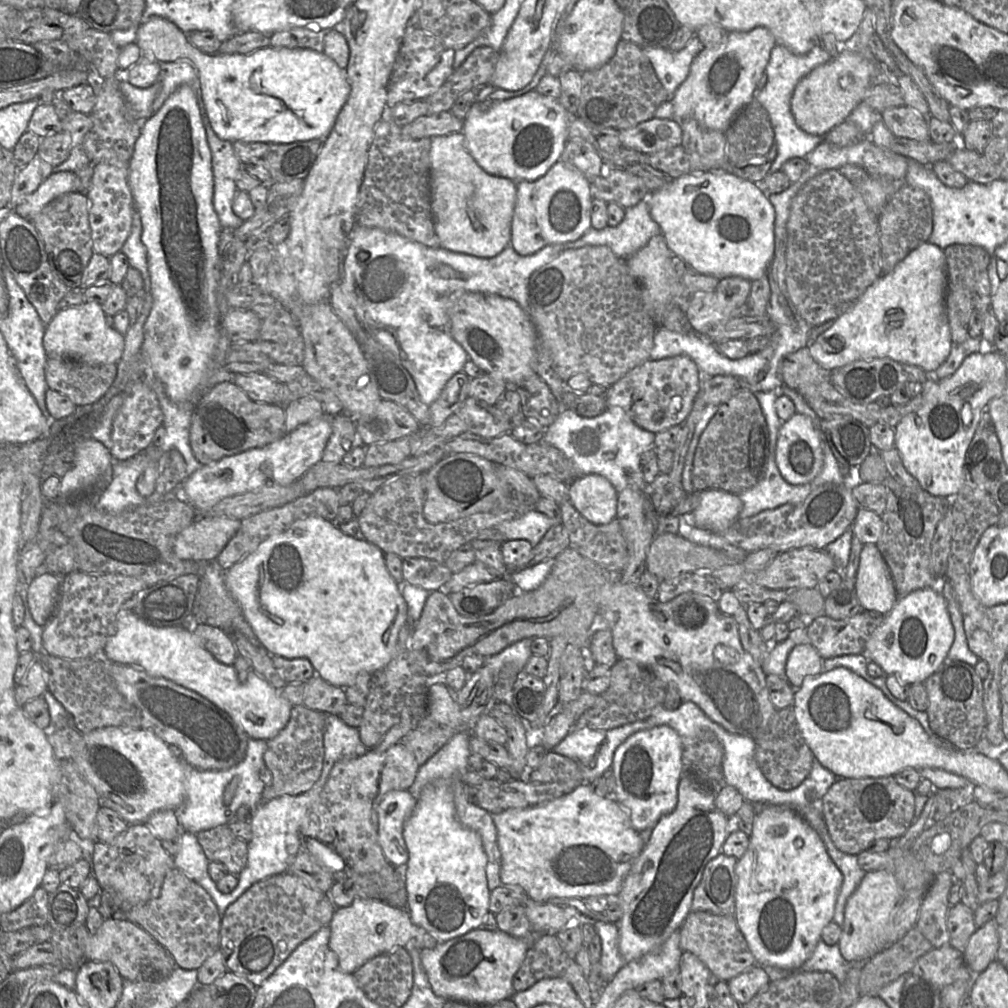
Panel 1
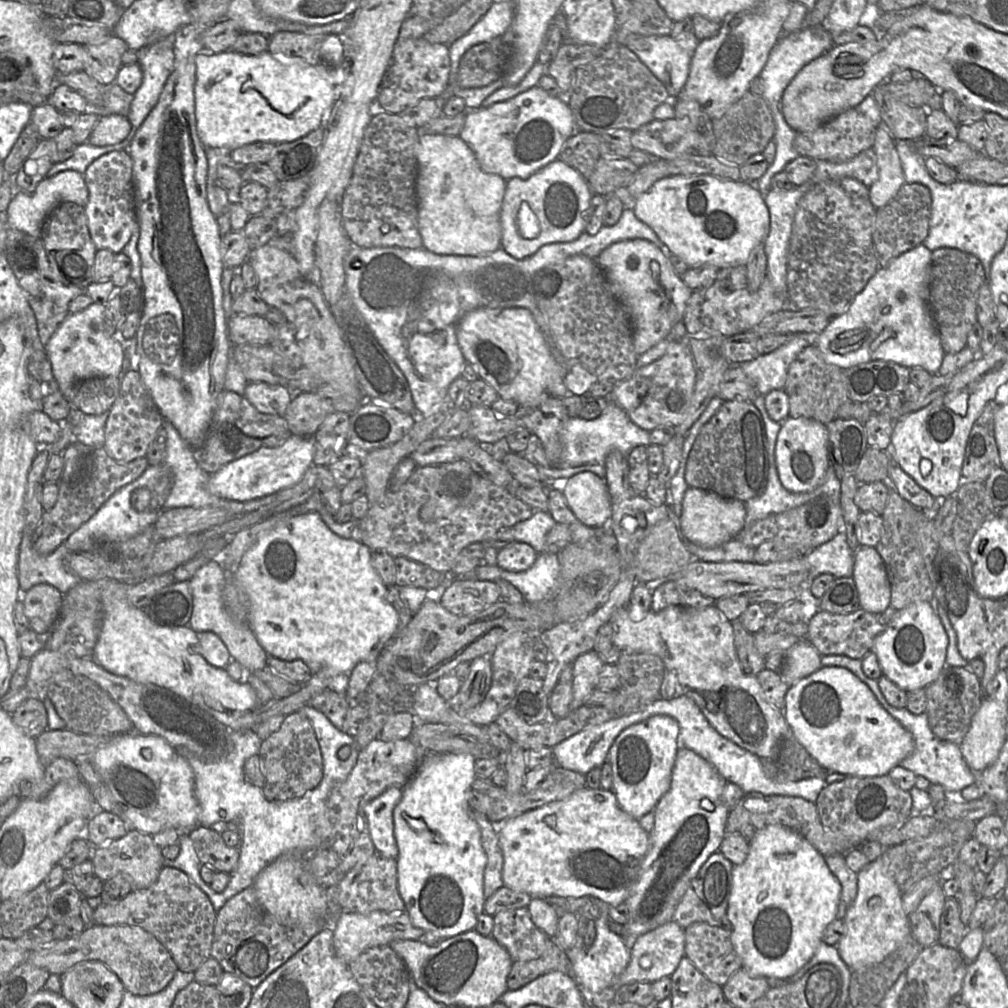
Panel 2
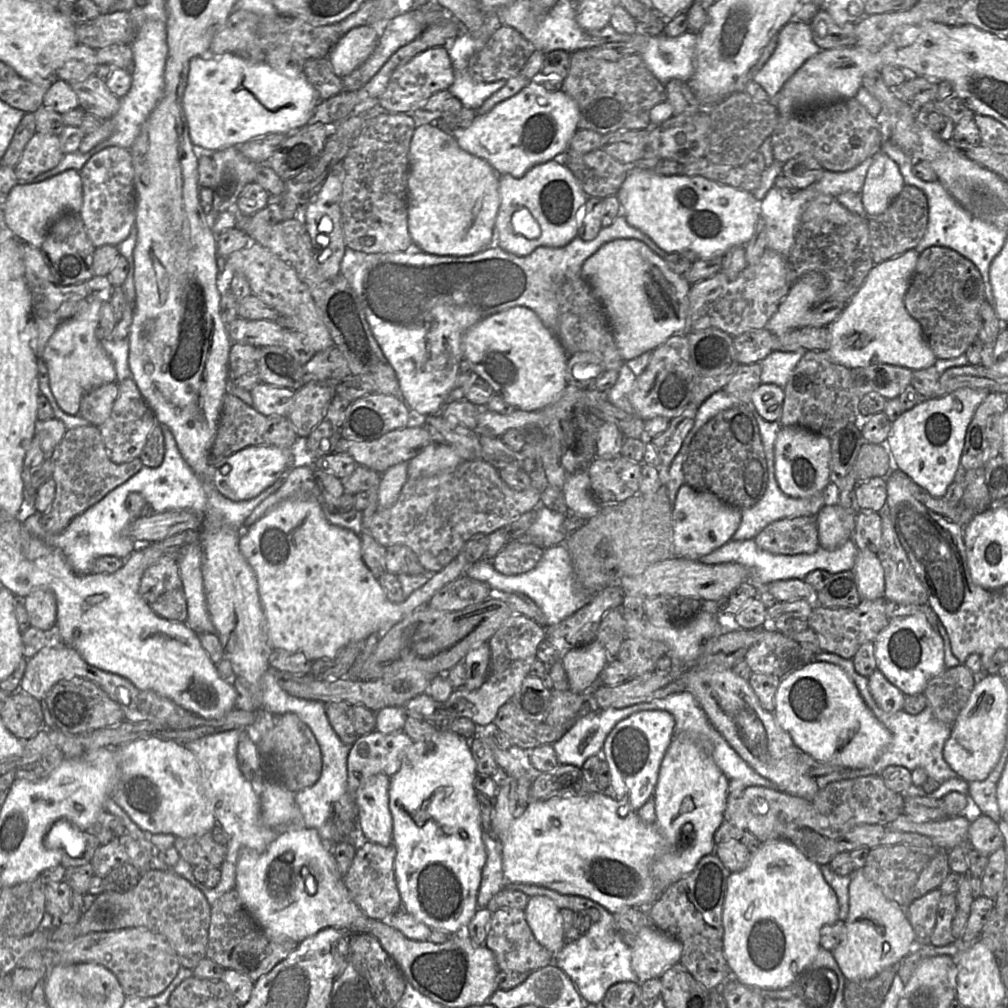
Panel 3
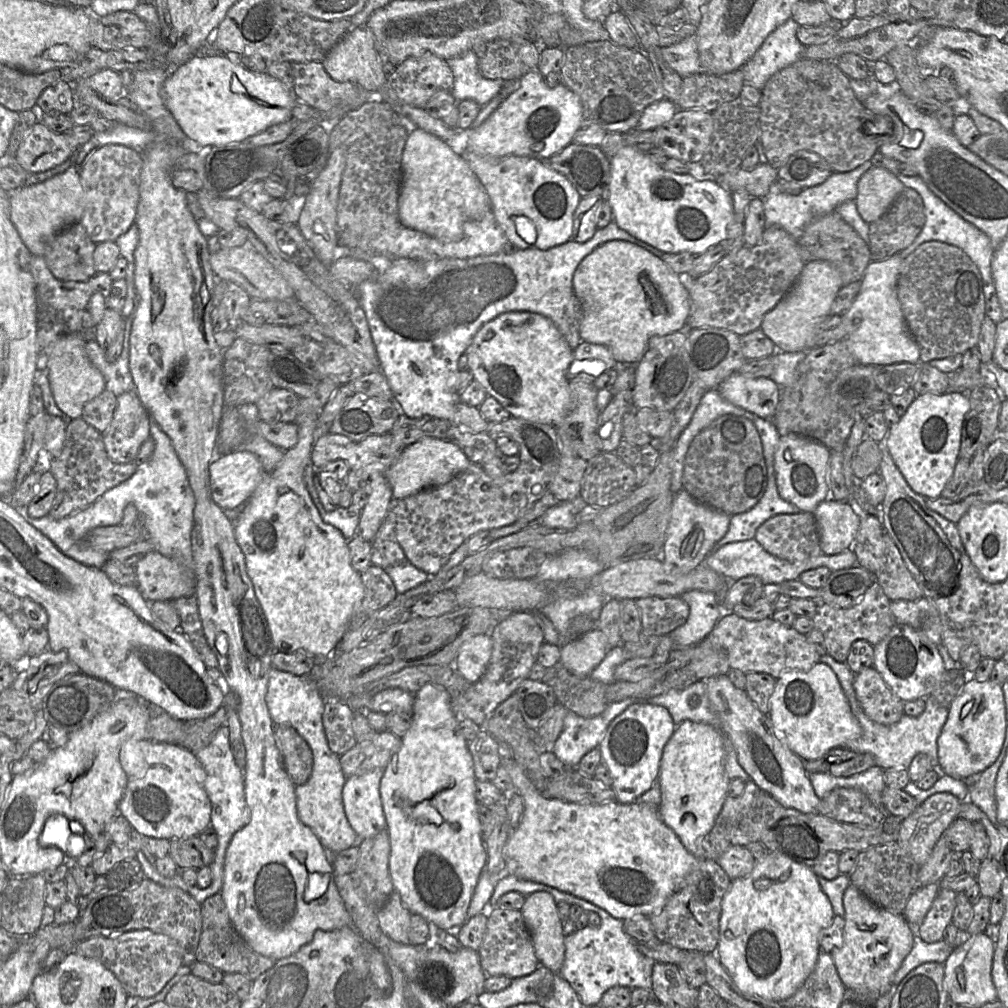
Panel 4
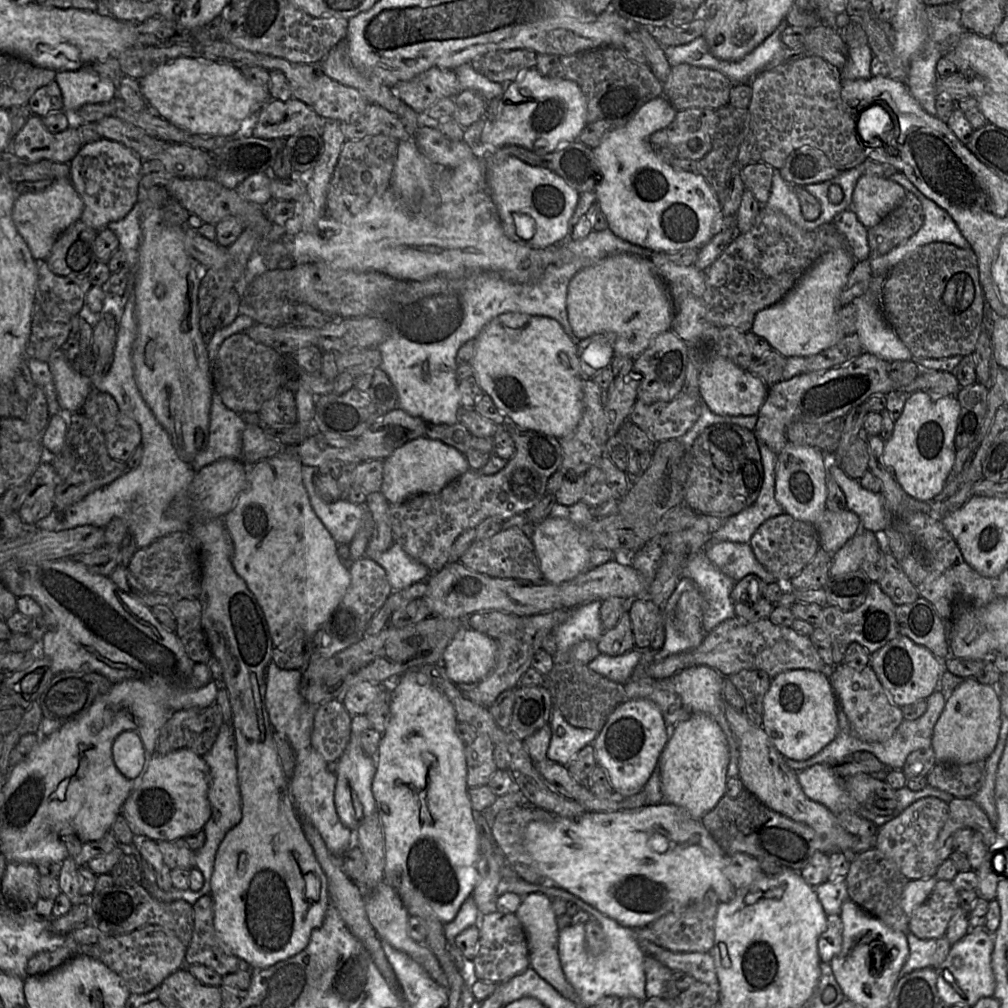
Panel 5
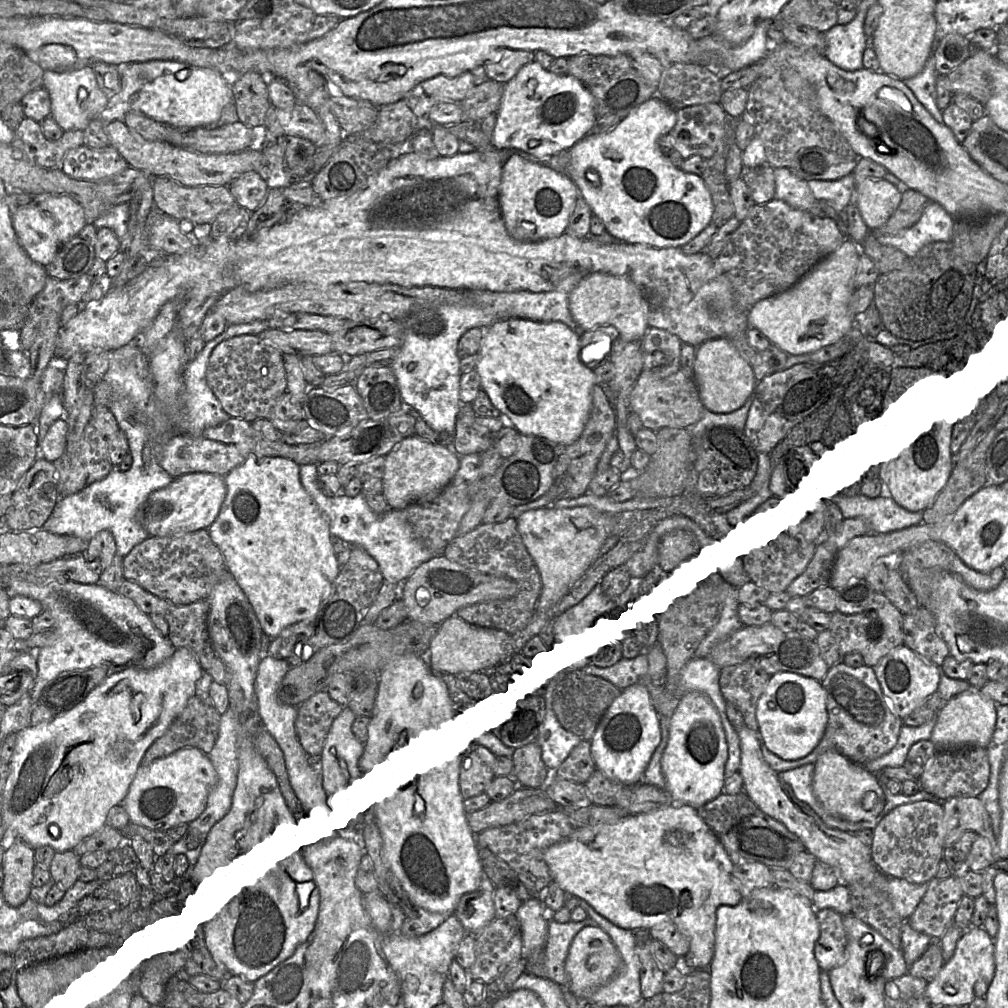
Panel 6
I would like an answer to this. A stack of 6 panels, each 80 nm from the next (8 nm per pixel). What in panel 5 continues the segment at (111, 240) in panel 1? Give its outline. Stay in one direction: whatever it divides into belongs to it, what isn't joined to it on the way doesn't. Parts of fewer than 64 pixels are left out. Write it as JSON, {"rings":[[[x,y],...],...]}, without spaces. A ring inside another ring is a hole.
{"rings":[[[100,139],[83,144],[68,164],[71,183],[84,203],[80,220],[94,230],[100,231],[111,222],[123,219],[137,203],[143,161],[132,149],[118,142]]]}

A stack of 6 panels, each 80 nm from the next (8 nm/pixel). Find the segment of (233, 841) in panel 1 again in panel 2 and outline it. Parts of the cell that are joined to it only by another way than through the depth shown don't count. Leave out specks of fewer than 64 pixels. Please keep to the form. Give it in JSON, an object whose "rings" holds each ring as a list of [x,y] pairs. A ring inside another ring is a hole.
{"rings":[[[198,825],[187,830],[201,864],[213,866],[220,872],[231,873],[239,861],[239,848],[228,846],[220,832]]]}

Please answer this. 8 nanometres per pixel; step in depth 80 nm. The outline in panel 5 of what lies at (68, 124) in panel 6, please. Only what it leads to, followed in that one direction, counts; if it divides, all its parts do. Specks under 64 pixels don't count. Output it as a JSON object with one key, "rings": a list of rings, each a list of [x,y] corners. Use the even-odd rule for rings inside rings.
{"rings":[[[81,68],[77,71],[57,72],[55,80],[61,90],[63,97],[63,112],[75,113],[77,126],[84,124],[78,119],[76,111],[82,106],[90,103],[106,103],[114,100],[118,95],[118,85],[108,78],[103,78],[88,68]]]}

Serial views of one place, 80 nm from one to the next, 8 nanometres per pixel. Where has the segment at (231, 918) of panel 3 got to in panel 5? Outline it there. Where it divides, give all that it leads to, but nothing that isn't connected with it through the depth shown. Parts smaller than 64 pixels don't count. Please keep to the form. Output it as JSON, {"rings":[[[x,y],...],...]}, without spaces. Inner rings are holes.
{"rings":[[[204,895],[193,905],[194,929],[186,950],[186,965],[207,966],[219,975],[234,972],[255,974],[255,968],[232,953],[218,936],[214,927],[214,902],[210,895]]]}

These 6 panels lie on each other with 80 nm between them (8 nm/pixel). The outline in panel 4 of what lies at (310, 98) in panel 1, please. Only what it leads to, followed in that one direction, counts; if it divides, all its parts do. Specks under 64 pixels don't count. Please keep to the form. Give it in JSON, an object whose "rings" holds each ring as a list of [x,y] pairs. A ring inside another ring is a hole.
{"rings":[[[199,53],[172,70],[162,87],[164,104],[184,134],[205,150],[230,143],[246,141],[270,126],[288,121],[292,109],[298,102],[292,89],[266,73],[248,70],[227,55],[213,53],[210,56]]]}

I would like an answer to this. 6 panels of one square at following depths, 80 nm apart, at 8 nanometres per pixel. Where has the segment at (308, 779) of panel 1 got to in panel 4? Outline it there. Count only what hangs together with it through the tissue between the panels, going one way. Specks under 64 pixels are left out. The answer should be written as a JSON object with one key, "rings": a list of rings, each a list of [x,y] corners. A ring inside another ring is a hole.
{"rings":[[[275,725],[274,735],[285,770],[296,786],[305,784],[313,770],[313,754],[307,742],[289,725]]]}

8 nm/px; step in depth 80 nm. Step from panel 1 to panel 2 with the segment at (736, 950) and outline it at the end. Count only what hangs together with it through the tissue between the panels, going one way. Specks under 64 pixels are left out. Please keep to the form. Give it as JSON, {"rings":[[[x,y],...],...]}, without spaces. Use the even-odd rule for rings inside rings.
{"rings":[[[695,922],[684,929],[685,956],[711,982],[724,986],[729,978],[742,969],[742,961],[731,942],[731,929]]]}

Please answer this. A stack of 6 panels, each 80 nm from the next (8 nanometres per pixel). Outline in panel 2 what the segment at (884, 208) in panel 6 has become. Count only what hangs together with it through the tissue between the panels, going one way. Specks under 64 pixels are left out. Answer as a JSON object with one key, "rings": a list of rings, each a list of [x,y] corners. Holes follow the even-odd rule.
{"rings":[[[883,126],[877,127],[873,150],[877,157],[879,168],[877,180],[869,187],[868,198],[876,209],[880,209],[889,203],[905,183],[901,162],[895,146],[895,139]]]}

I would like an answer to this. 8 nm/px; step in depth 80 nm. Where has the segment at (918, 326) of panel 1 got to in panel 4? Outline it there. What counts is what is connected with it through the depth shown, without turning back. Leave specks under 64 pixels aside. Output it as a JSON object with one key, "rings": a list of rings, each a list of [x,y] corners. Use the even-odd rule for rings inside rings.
{"rings":[[[897,253],[882,261],[871,261],[861,279],[859,293],[849,309],[841,314],[852,324],[852,332],[844,340],[857,363],[922,363],[919,346],[907,327],[897,296],[897,280],[903,260]]]}

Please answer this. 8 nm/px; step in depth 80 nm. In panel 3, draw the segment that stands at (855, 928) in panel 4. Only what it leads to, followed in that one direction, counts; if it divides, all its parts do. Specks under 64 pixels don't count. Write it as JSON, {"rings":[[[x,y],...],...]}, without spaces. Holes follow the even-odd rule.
{"rings":[[[863,868],[850,874],[849,911],[845,920],[845,938],[832,951],[848,981],[871,978],[900,963],[916,945],[916,934],[906,910],[885,897],[882,890],[866,878]]]}

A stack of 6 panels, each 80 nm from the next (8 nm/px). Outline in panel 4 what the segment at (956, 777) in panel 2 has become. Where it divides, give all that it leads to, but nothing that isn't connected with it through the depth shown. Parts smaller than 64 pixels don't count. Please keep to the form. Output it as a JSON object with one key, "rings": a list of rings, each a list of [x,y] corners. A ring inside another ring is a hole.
{"rings":[[[825,654],[820,657],[820,662],[827,664],[838,677],[838,680],[841,684],[841,687],[849,701],[851,711],[857,720],[860,723],[862,728],[861,735],[851,741],[848,741],[845,746],[838,747],[832,749],[825,757],[820,759],[827,759],[827,761],[844,761],[850,759],[854,755],[858,753],[869,753],[871,754],[876,762],[876,766],[882,768],[883,770],[889,769],[904,769],[907,770],[910,766],[912,759],[919,753],[927,754],[932,762],[933,768],[938,769],[939,761],[938,761],[938,746],[937,746],[937,739],[942,731],[942,728],[947,720],[948,716],[948,709],[942,705],[940,705],[935,698],[932,696],[926,697],[926,708],[922,714],[917,717],[909,716],[903,714],[900,720],[892,725],[883,725],[877,722],[872,721],[865,713],[864,710],[857,700],[856,693],[853,688],[853,680],[855,677],[855,673],[848,667],[845,662],[838,662],[836,661],[831,655]]]}

